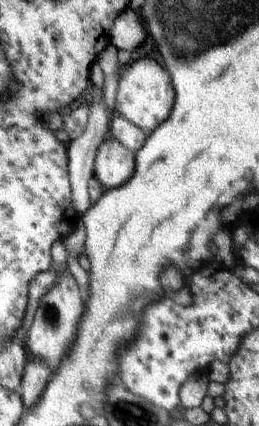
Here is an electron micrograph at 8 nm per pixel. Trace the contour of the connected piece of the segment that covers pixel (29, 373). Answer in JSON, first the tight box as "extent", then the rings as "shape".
{"extent":[18,355,52,408],"shape":[[[29,355],[18,391],[25,408],[39,403],[39,397],[43,395],[43,389],[47,387],[47,381],[51,377],[52,372],[49,371],[49,367],[45,365],[45,361],[41,360],[41,357]]]}

